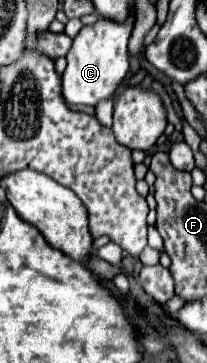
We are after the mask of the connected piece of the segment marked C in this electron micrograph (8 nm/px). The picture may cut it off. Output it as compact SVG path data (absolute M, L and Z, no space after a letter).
M99 18L91 26L83 26L81 32L73 38L73 46L67 52L67 68L61 76L63 80L63 98L69 104L99 104L101 100L113 98L129 70L127 42L131 38L133 20L117 24L113 20Z

